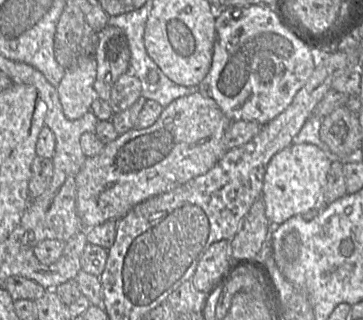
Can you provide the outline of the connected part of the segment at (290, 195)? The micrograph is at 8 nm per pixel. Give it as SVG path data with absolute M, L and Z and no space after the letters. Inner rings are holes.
M308 143L291 144L272 157L260 197L265 205L266 218L272 226L279 226L291 217L302 216L321 205L331 163L332 157Z

